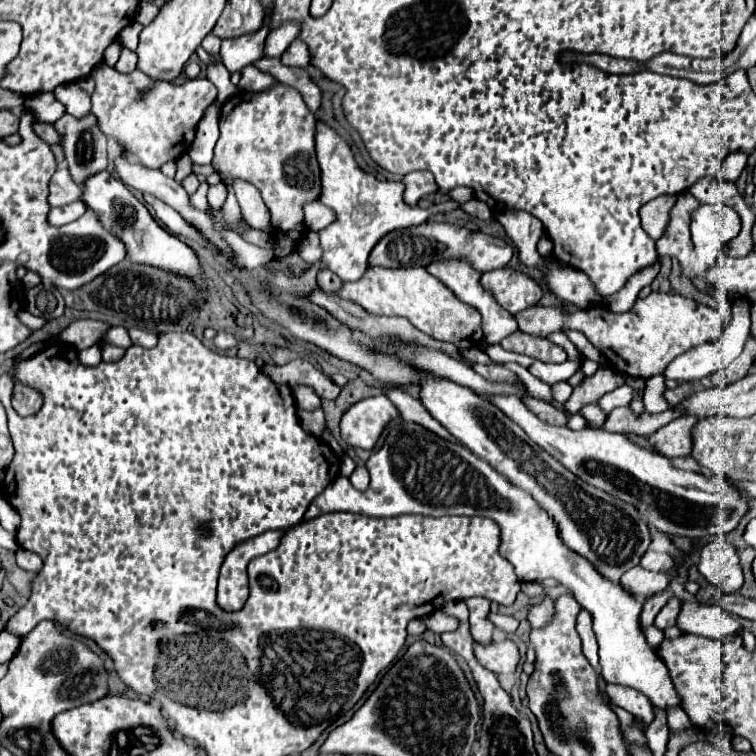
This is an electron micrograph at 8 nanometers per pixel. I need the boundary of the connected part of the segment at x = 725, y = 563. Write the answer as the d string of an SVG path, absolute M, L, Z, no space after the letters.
M710 541L700 551L698 571L724 593L736 593L742 587L742 565L736 547L726 541Z

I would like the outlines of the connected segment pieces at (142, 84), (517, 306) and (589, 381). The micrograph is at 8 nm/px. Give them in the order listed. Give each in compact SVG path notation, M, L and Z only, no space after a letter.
M124 49L114 65L116 71L106 63L92 71L92 79L96 81L96 89L92 93L92 113L98 117L102 133L112 137L142 165L159 170L164 163L176 160L190 147L202 111L216 97L216 87L207 78L200 77L187 80L182 85L166 81L152 83L148 75L136 69L136 61L136 53Z
M510 267L486 271L482 285L492 291L494 299L512 315L536 305L542 297L542 287L532 277Z
M600 367L592 377L586 377L582 381L582 385L572 391L572 397L568 399L568 403L564 407L570 413L576 413L576 411L580 411L580 407L584 407L588 403L596 403L602 395L624 385L624 381L626 381L626 375L622 375L614 369L610 371L610 369Z

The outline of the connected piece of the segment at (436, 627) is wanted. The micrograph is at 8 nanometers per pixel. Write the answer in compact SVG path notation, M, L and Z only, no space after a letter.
M442 609L436 611L436 615L432 615L432 617L424 617L424 623L426 623L426 627L432 629L434 633L448 633L448 631L458 629L458 625L460 625L456 617L446 615Z

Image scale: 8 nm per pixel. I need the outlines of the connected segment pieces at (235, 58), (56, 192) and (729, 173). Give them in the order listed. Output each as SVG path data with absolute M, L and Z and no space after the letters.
M270 9L266 11L264 25L258 31L254 31L250 35L236 37L236 39L224 39L220 55L222 55L228 71L232 71L232 73L240 71L244 67L256 63L258 59L262 59L268 33L270 33Z
M60 167L50 181L50 205L52 207L68 205L70 201L78 201L80 197L82 197L80 185L76 185L66 167Z
M734 153L734 155L730 155L730 157L724 159L720 171L716 173L716 179L718 181L730 181L730 183L734 183L740 177L744 165L746 165L746 155Z

